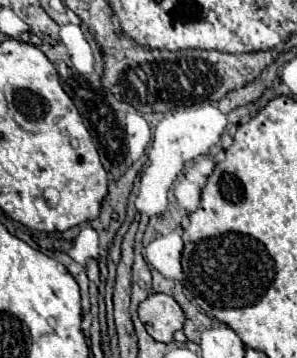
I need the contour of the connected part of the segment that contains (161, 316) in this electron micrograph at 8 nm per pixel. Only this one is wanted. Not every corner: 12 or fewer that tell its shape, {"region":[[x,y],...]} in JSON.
{"region":[[167,294],[141,302],[139,318],[157,342],[173,342],[185,324]]}

